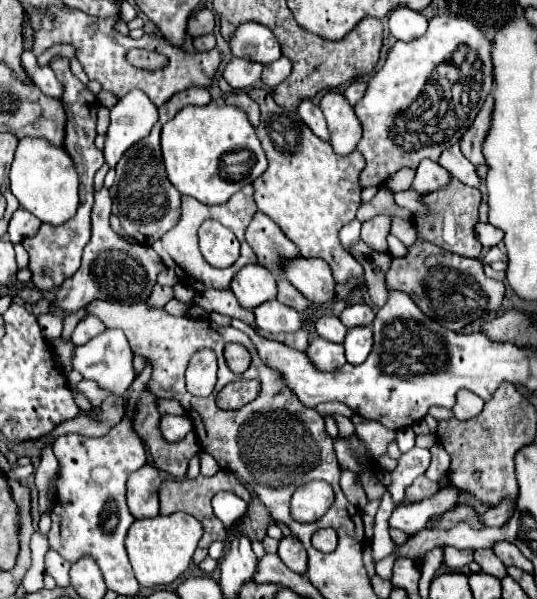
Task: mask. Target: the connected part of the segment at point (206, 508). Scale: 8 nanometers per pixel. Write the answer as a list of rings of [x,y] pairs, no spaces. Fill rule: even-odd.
[[[219,470],[215,476],[211,478],[205,478],[205,476],[197,476],[193,480],[167,480],[161,484],[161,490],[159,490],[159,502],[161,502],[161,514],[163,516],[169,516],[173,512],[185,512],[185,514],[191,514],[195,516],[201,524],[203,524],[203,540],[199,542],[195,554],[193,554],[193,562],[199,564],[205,556],[207,556],[207,550],[211,546],[211,542],[215,540],[225,540],[227,538],[227,532],[221,524],[219,518],[215,518],[213,514],[213,508],[211,508],[211,498],[221,492],[221,490],[229,490],[229,492],[235,492],[239,498],[243,498],[245,502],[251,502],[251,494],[249,490],[237,480],[235,474],[229,474],[225,470]]]

